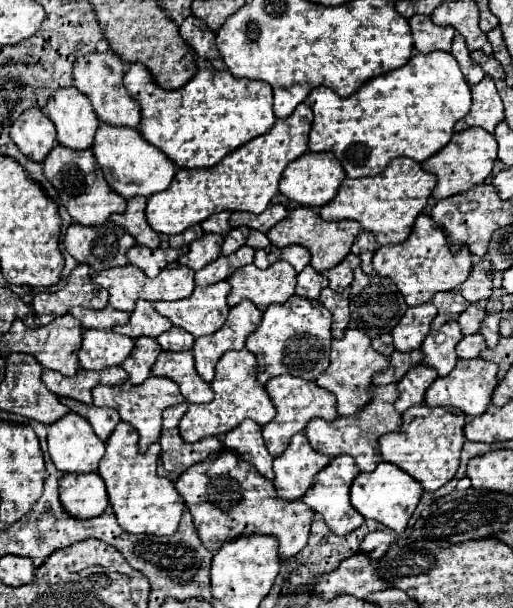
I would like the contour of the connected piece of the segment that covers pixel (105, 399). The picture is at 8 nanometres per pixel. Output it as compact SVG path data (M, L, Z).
M150 375L144 383L134 385L130 381L122 383L122 385L98 385L92 389L92 397L94 397L94 405L98 407L114 407L120 413L120 419L130 423L138 435L140 435L140 451L144 451L150 443L156 443L160 439L160 425L162 425L162 411L170 405L178 405L184 403L184 397L178 389L178 385L172 379L162 379L162 377L154 377Z

